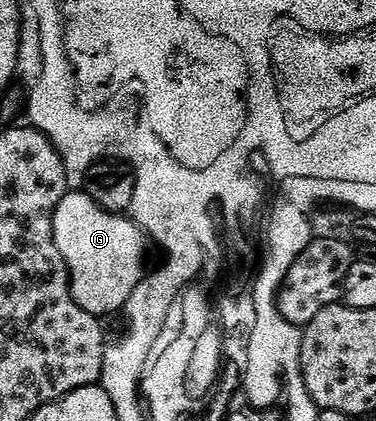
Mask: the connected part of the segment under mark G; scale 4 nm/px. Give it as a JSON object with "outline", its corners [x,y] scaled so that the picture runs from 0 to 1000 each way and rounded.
{"outline":[[[178,456],[144,506],[144,568],[186,641],[186,691],[213,734],[253,751],[303,746],[311,736],[316,743],[383,658],[378,629],[388,622],[394,565],[378,539],[322,506],[266,494],[223,456]]]}

